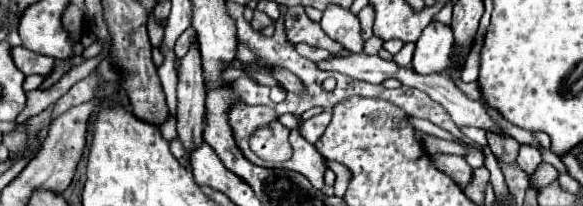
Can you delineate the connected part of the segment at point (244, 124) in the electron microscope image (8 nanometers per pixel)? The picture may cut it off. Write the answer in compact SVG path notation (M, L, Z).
M234 101L228 109L228 123L234 131L234 139L236 139L236 145L238 149L242 151L242 155L254 163L254 165L260 165L260 167L276 167L274 163L268 163L260 157L256 157L250 147L248 147L248 137L250 137L250 131L252 129L258 129L260 125L266 125L270 121L274 121L278 115L270 109L270 107L264 107L264 105L248 105L244 101Z

